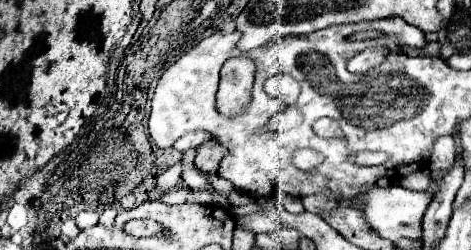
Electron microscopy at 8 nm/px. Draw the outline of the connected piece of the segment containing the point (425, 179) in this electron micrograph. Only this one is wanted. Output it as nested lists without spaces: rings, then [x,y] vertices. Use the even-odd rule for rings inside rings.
[[[419,169],[415,173],[409,173],[399,179],[403,187],[415,189],[415,191],[427,191],[431,187],[431,171],[429,169]]]

